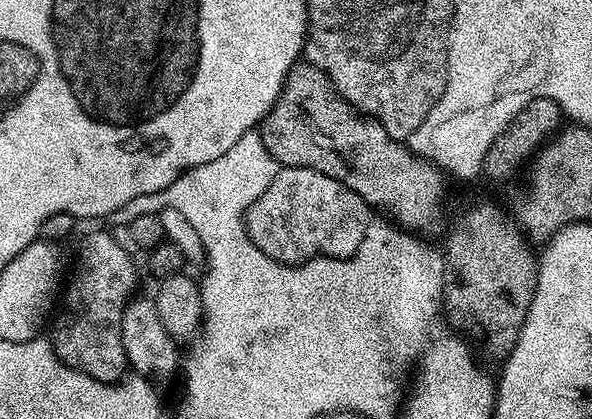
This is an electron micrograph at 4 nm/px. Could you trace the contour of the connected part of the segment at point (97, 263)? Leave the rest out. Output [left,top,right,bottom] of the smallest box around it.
[49,230,139,383]

